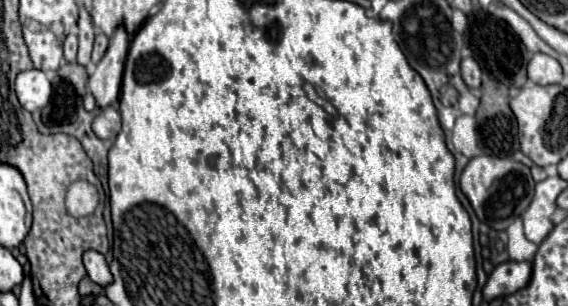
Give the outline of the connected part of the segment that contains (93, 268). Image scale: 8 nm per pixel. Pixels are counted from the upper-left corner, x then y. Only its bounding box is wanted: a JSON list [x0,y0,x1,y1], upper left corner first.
[83,250,113,286]

